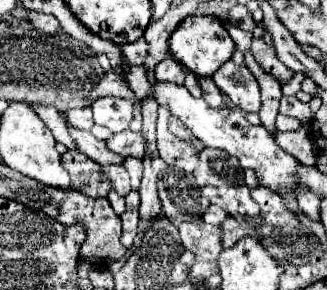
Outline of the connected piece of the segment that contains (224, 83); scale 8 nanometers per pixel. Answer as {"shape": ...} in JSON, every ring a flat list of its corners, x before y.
{"shape":[[227,61,223,67,217,69,213,81,231,99,235,107,247,113,259,113,261,109,259,85,245,65,239,67,233,61]]}

